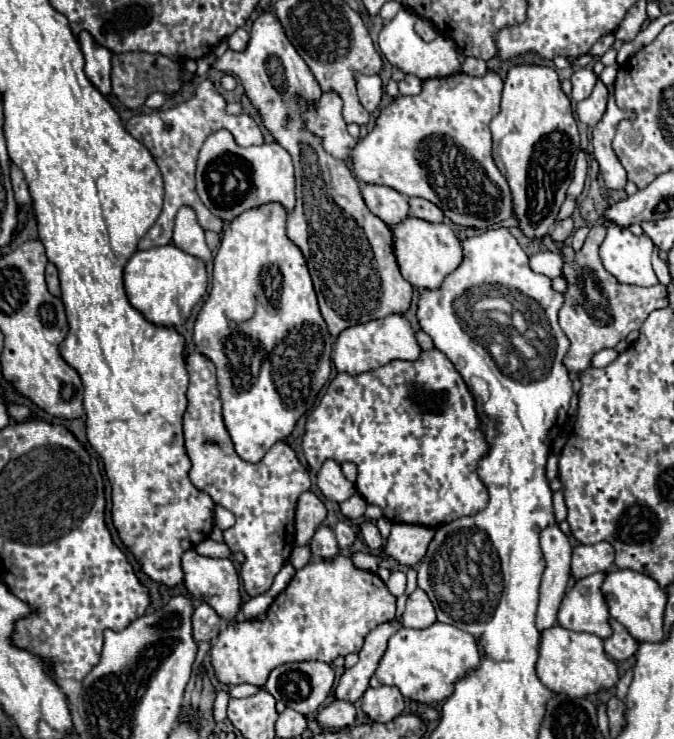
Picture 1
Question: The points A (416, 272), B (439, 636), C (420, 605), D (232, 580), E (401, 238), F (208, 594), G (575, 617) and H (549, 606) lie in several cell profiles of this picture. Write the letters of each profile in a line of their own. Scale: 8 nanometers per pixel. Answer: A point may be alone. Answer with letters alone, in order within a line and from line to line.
A E
B
C
D F
G
H

